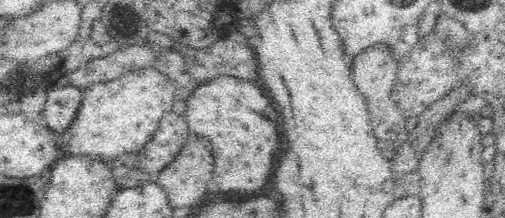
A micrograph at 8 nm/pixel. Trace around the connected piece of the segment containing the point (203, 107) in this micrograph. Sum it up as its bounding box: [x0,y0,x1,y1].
[186,75,282,194]

